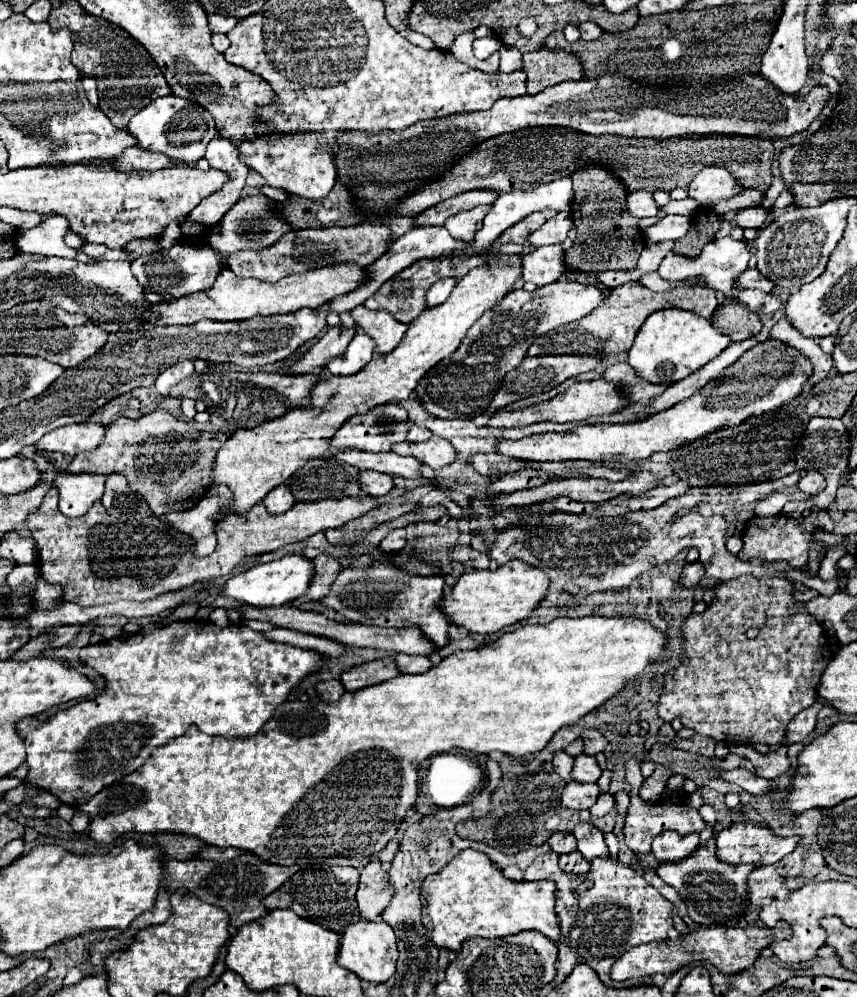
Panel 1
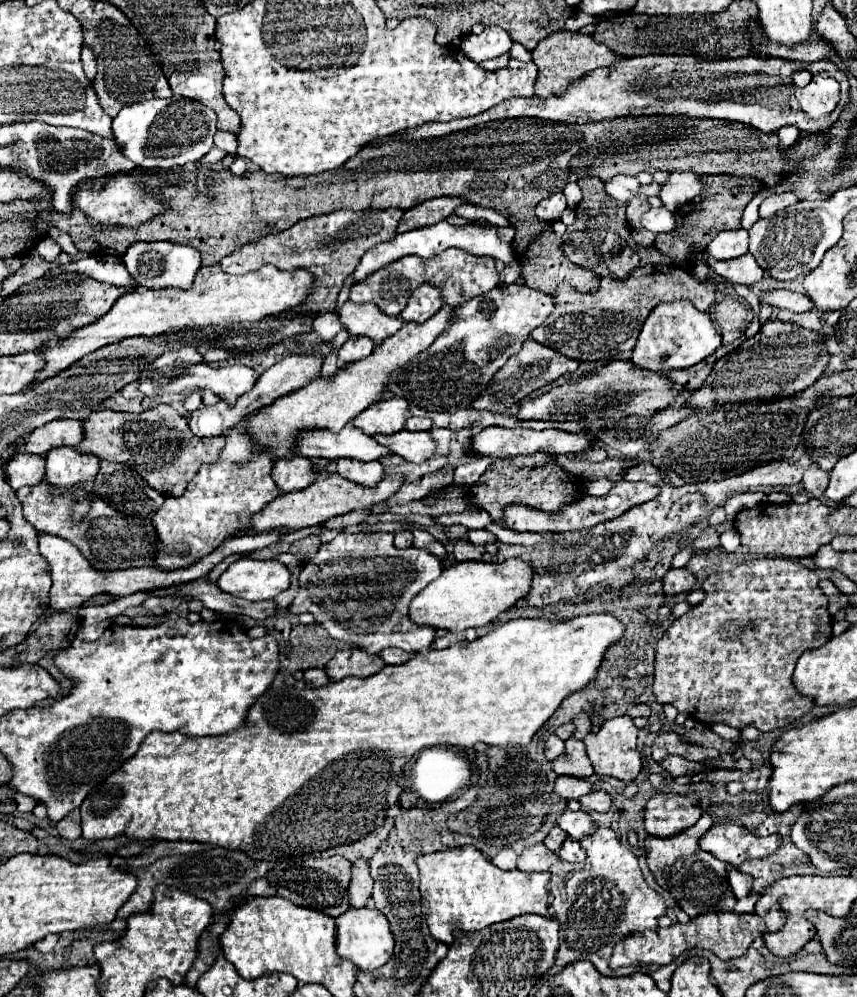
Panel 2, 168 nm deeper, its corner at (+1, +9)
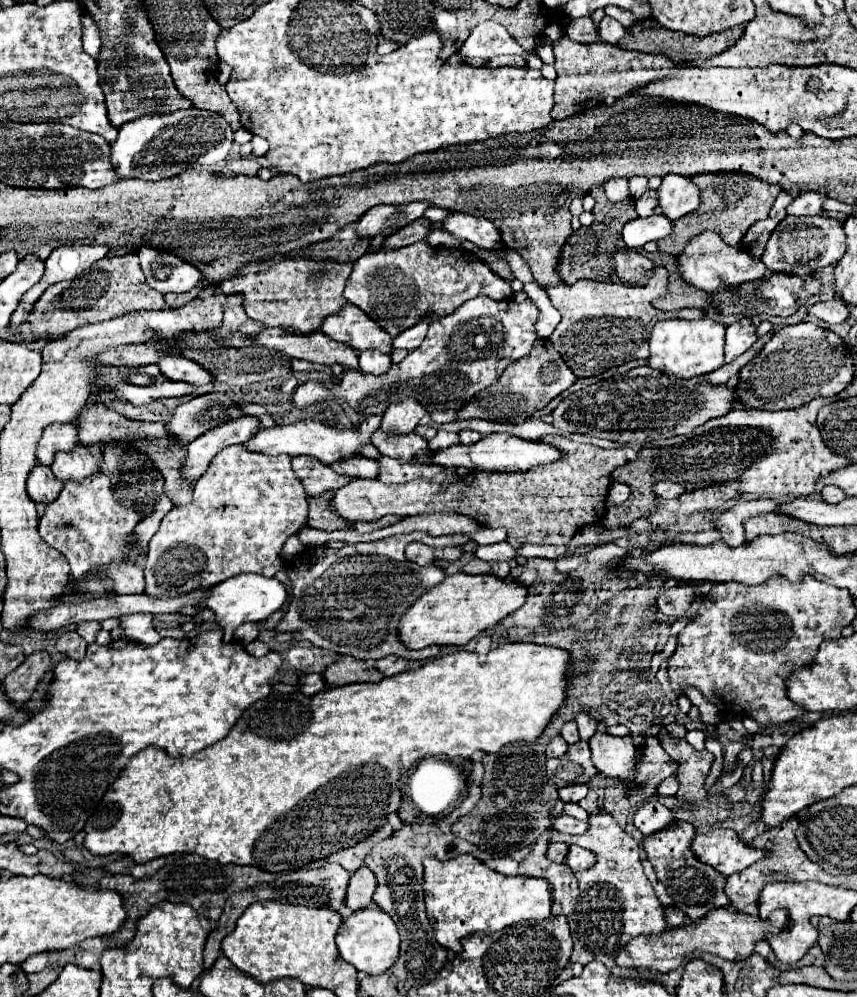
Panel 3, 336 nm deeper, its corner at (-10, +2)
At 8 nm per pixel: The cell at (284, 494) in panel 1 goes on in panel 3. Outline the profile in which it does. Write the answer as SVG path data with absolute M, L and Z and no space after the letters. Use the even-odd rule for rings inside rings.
M309 455L293 457L291 463L293 463L293 471L301 479L305 491L311 493L311 495L341 489L343 485L347 485L351 481L351 477L335 473L329 465L321 463L315 457L309 457Z

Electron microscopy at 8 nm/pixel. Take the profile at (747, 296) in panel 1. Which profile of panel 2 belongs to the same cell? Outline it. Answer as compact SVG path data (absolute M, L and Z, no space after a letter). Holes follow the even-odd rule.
M766 290L766 292L762 292L760 302L768 304L768 306L792 310L792 312L808 312L814 308L806 294L796 294L790 290Z

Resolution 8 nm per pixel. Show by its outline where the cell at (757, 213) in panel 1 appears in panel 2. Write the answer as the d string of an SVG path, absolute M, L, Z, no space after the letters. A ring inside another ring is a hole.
M784 192L784 194L772 194L768 196L762 204L760 204L760 218L768 218L772 214L776 214L778 210L784 210L786 206L798 202L798 198L792 192Z

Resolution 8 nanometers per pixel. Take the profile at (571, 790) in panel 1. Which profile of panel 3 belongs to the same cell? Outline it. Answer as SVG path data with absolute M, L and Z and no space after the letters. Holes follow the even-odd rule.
M567 785L559 789L559 799L563 803L579 803L587 795L589 787L587 785Z

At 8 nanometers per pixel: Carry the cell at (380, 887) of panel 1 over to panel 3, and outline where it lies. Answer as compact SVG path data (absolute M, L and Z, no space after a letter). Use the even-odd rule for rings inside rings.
M367 867L357 869L351 875L351 881L347 887L345 907L349 911L359 911L363 907L369 907L375 889L377 889L377 881L375 881L375 875L371 873L371 869L367 869Z

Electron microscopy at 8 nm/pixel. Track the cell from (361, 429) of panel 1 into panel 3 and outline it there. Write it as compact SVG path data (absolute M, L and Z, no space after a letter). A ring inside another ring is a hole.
M403 399L387 407L381 429L383 431L395 431L395 433L409 433L413 431L421 419L427 415L427 409L417 399Z

